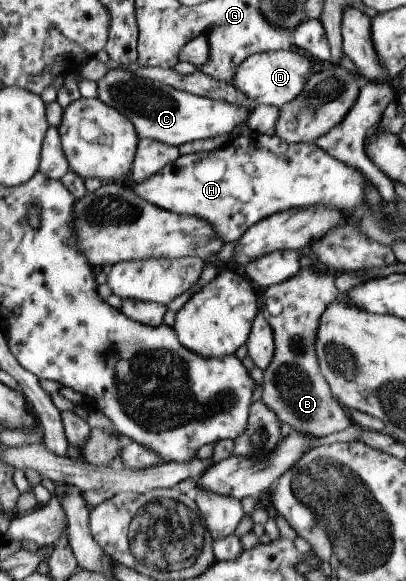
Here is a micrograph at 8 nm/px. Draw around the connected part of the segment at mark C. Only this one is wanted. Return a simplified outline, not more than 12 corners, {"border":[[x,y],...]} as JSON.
{"border":[[120,67],[97,99],[140,139],[179,147],[229,136],[243,106],[178,91]]}

